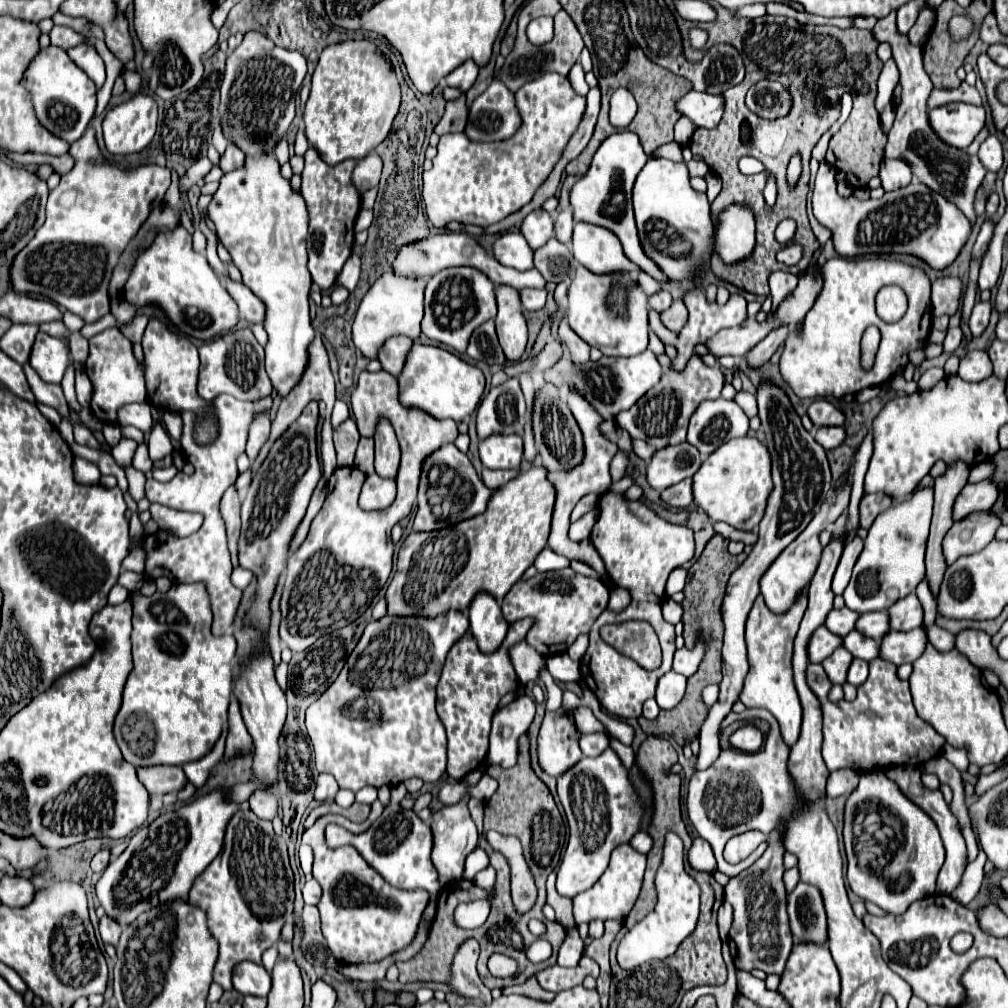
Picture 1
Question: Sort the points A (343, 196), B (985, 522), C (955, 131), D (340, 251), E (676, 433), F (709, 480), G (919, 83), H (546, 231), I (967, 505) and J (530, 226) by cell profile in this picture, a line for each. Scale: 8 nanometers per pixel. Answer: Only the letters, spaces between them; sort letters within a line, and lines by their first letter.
A D
B
C
E
F
G
H J
I

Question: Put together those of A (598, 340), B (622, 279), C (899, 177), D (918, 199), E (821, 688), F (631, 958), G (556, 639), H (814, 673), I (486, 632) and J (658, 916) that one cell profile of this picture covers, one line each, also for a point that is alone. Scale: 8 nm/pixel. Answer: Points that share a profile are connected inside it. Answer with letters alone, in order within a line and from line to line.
A B
C
D
E H
F J
G
I

